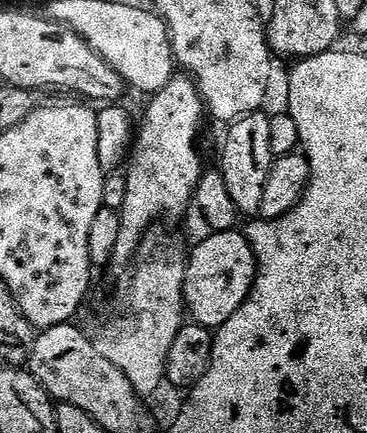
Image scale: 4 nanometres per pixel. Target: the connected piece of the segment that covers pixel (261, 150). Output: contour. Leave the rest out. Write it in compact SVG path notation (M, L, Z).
M264 110L253 111L249 115L228 124L225 144L221 147L221 167L219 174L231 193L231 201L242 216L256 216L263 205L263 189L267 189L267 177L273 168L274 154L271 149L271 118Z

